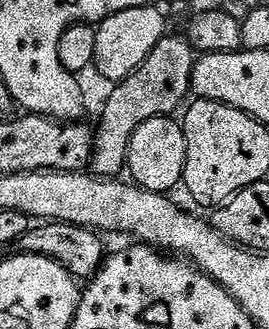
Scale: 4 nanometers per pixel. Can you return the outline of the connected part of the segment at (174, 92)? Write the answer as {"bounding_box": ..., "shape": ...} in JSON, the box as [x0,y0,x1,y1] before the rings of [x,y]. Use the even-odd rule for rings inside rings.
{"bounding_box":[91,35,195,179],"shape":[[[166,35],[129,78],[116,82],[111,99],[100,109],[101,122],[95,125],[91,169],[96,176],[113,179],[124,174],[131,135],[135,135],[139,123],[147,123],[147,119],[162,115],[176,114],[176,109],[180,110],[186,104],[185,96],[190,96],[193,87],[194,64],[195,50],[189,46],[188,40],[184,36]]]}

